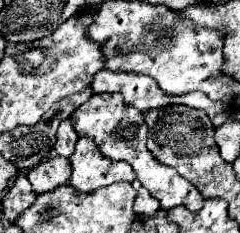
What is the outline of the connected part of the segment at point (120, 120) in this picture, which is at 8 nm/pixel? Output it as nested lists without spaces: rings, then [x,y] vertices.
[[[95,93],[87,103],[83,103],[71,115],[71,123],[77,131],[77,135],[95,139],[95,143],[99,145],[99,149],[105,157],[129,163],[133,167],[137,179],[141,181],[141,185],[147,187],[149,193],[157,201],[161,201],[159,203],[161,209],[173,209],[177,205],[183,205],[183,207],[191,209],[193,213],[201,211],[203,201],[205,201],[203,195],[197,191],[197,187],[193,187],[193,183],[189,183],[177,171],[173,171],[173,167],[167,167],[167,165],[159,163],[157,159],[153,159],[149,149],[145,147],[147,127],[143,121],[143,113],[137,111],[135,107],[127,105],[121,93],[99,93],[99,95]]]

